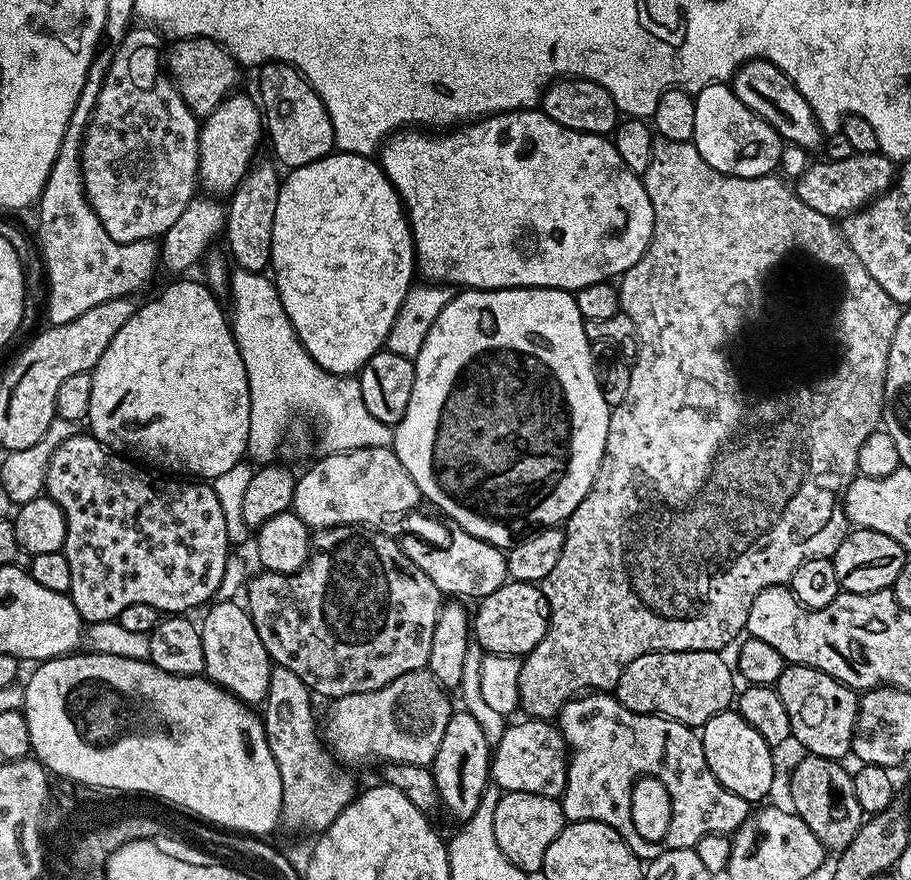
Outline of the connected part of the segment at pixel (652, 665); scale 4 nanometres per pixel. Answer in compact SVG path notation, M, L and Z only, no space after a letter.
M651 652L650 654L642 654L638 658L634 658L634 662L630 662L630 666L626 666L626 670L622 670L622 674L618 678L614 695L620 701L622 706L626 706L626 710L631 712L641 712L647 716L665 716L668 720L674 722L682 722L687 728L703 729L706 722L710 722L710 718L714 718L719 712L729 711L734 704L734 692L732 696L732 676L734 680L734 668L731 663L728 664L723 660L720 652Z

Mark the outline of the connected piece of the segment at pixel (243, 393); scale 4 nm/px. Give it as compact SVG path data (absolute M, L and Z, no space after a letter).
M188 278L173 279L176 281L166 285L153 300L148 300L145 304L141 303L137 307L136 313L118 330L118 334L114 334L114 338L110 338L110 346L106 346L102 358L98 358L95 368L91 371L90 408L86 424L87 427L92 427L89 428L91 435L95 436L109 450L119 450L121 453L131 454L133 457L141 456L141 458L136 458L143 461L145 465L156 470L163 470L168 474L183 474L188 478L199 478L201 481L211 482L216 479L218 474L226 474L226 470L230 470L230 466L239 464L245 459L248 451L248 435L250 434L250 390L242 354L236 345L236 337L232 335L229 317L226 315L225 309L223 312L219 302L216 301L219 300L217 293L199 279L197 279L198 281L184 279Z

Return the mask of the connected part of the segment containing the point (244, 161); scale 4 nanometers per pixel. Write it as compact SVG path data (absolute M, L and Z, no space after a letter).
M233 94L223 100L213 112L203 117L200 126L200 179L203 191L208 194L231 194L242 182L257 159L260 139L266 136L261 106L253 97Z

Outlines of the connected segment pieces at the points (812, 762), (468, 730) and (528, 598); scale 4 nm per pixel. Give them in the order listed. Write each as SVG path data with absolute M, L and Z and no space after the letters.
M811 754L803 757L796 764L792 777L788 780L788 792L792 795L791 811L814 830L814 838L822 842L822 846L829 853L839 854L854 842L860 825L866 819L862 806L858 806L858 798L854 795L852 772L844 769L839 760L822 758Z
M453 711L450 722L446 726L446 734L442 734L442 746L438 746L438 754L433 758L430 767L443 811L448 811L456 822L468 820L470 814L474 814L474 810L478 810L478 802L482 798L485 788L490 784L490 745L486 734L482 734L482 726L478 726L478 722L474 722L474 718L469 712Z
M521 580L505 582L477 604L480 605L476 612L474 608L474 640L485 653L523 658L542 642L548 629L548 613L544 593L536 584L524 584Z

